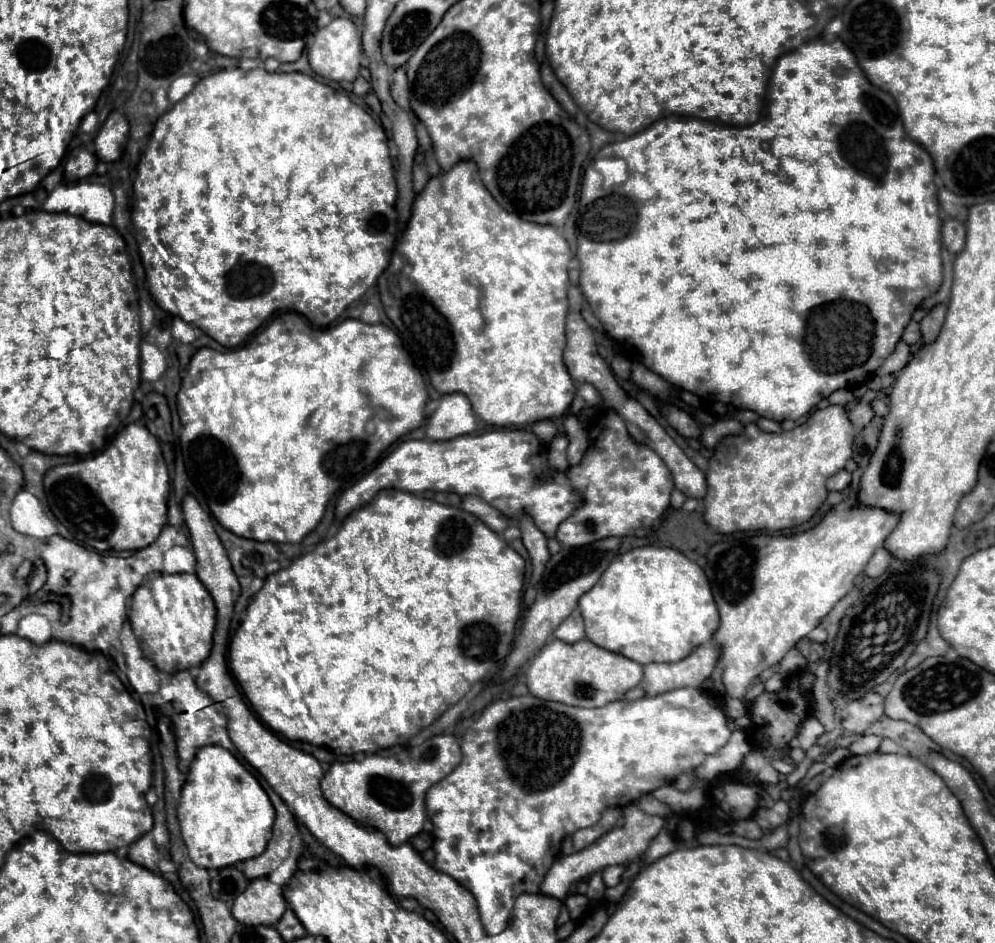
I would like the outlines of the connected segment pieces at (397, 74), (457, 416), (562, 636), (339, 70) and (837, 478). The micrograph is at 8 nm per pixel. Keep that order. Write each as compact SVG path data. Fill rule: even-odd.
M405 65L391 71L391 95L399 107L409 111L409 85L405 75Z
M463 393L443 395L439 407L429 417L427 437L433 441L453 439L457 435L475 433L477 419L471 409L469 399Z
M575 609L557 629L555 629L555 639L563 641L563 643L575 643L581 641L585 637L585 629L583 629L583 617L579 613L579 609Z
M337 17L315 33L311 47L307 49L307 57L317 75L331 81L355 81L361 69L361 51L361 35L355 23L349 17Z
M843 469L837 475L833 475L833 477L827 479L827 491L843 491L849 485L849 481L851 481L851 473L847 473Z

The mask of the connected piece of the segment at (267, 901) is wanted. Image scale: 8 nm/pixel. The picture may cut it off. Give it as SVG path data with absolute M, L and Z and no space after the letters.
M253 879L249 887L235 899L231 913L233 917L247 925L275 925L285 913L287 903L283 897L283 889L269 879Z

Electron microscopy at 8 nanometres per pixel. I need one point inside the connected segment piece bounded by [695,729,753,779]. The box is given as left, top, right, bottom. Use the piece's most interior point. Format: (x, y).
(728, 758)

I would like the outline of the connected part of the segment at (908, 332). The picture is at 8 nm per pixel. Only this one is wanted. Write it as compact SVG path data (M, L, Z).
M909 321L903 335L901 335L901 341L905 341L907 345L915 345L921 341L921 331L919 331L919 323L915 321Z

